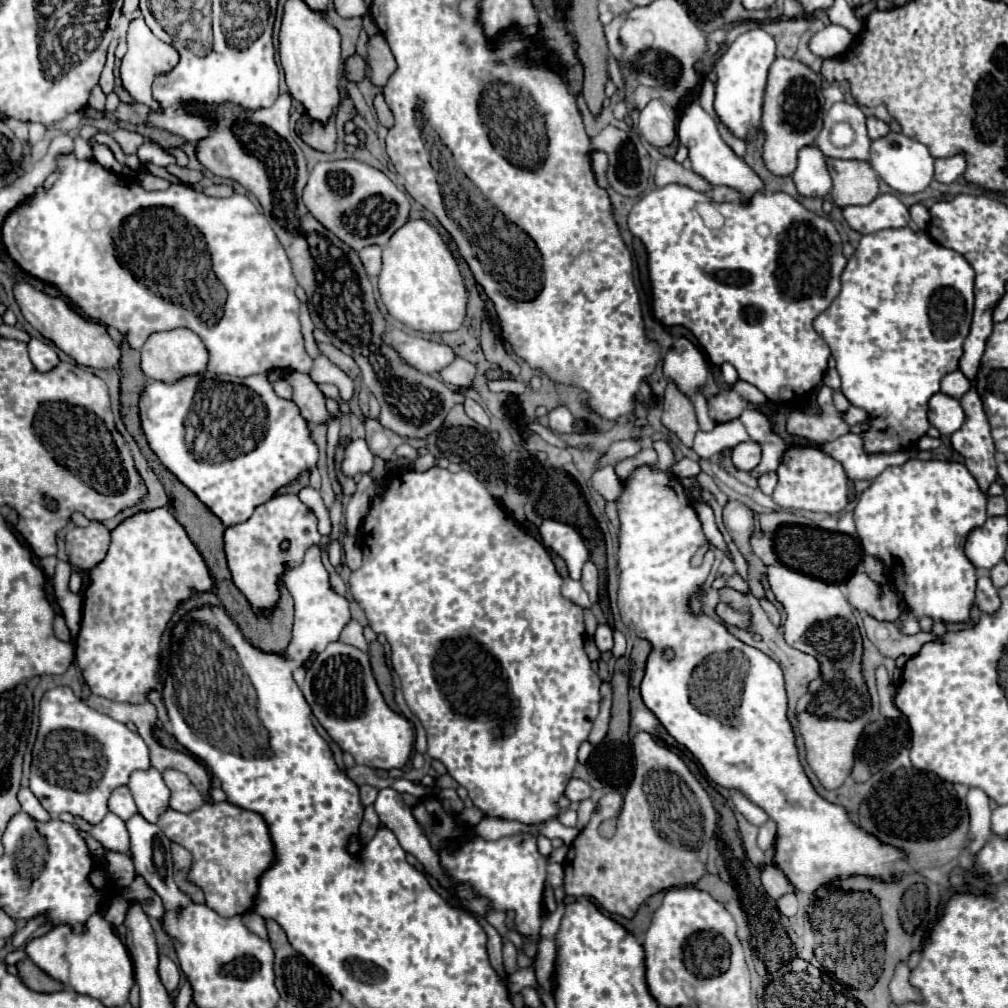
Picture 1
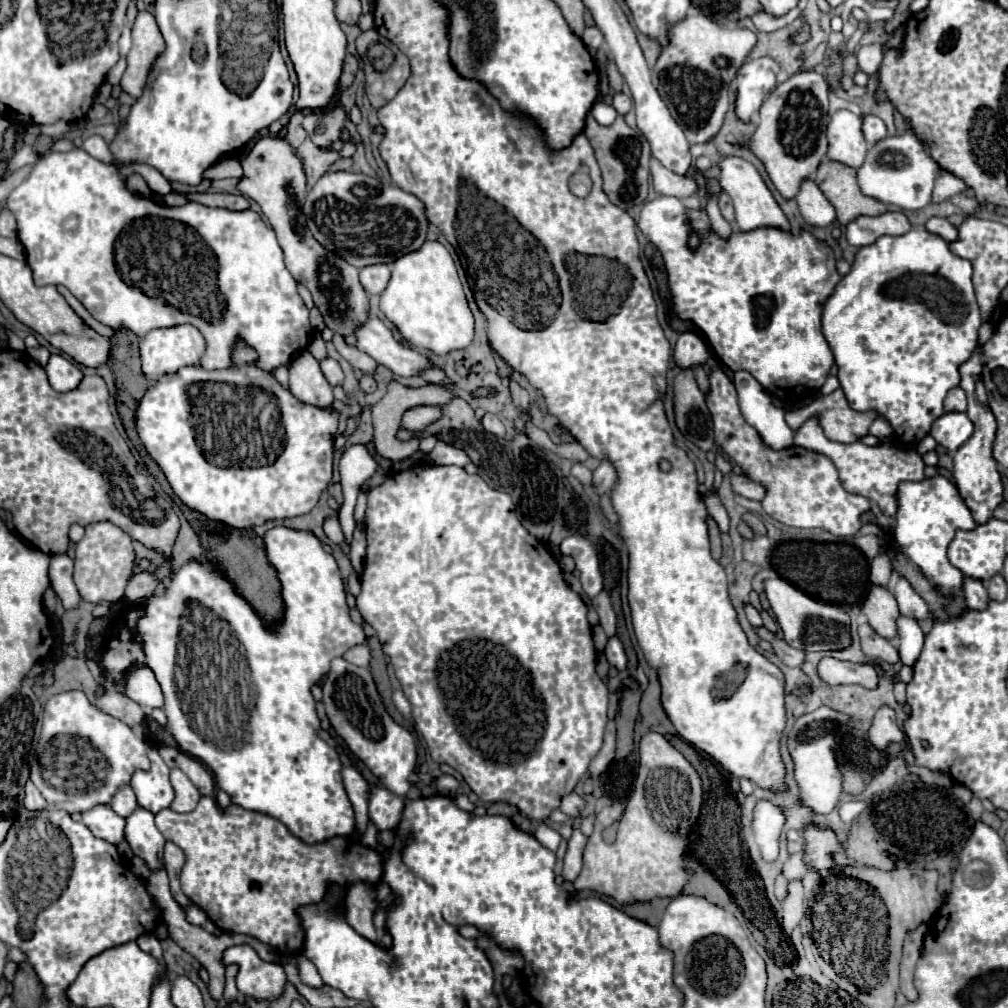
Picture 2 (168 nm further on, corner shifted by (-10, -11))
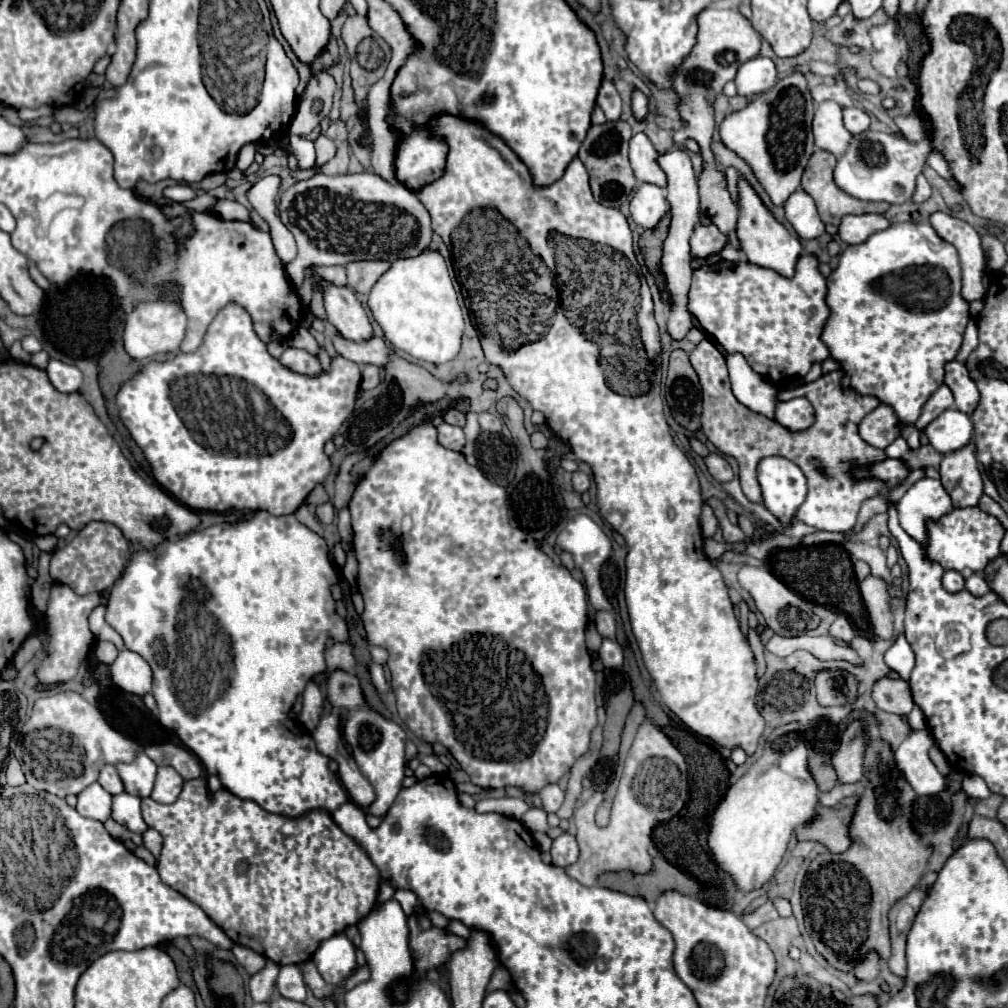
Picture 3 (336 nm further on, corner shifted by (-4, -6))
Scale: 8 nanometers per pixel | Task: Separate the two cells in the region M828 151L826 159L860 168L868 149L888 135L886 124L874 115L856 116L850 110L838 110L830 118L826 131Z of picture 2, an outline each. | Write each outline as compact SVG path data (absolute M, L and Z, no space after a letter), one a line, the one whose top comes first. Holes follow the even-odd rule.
M850 110L835 112L826 131L829 145L826 159L847 164L850 168L860 168L869 149L862 125L862 116L856 116Z
M864 115L862 120L864 139L868 142L869 147L889 136L886 124L879 118L879 116Z

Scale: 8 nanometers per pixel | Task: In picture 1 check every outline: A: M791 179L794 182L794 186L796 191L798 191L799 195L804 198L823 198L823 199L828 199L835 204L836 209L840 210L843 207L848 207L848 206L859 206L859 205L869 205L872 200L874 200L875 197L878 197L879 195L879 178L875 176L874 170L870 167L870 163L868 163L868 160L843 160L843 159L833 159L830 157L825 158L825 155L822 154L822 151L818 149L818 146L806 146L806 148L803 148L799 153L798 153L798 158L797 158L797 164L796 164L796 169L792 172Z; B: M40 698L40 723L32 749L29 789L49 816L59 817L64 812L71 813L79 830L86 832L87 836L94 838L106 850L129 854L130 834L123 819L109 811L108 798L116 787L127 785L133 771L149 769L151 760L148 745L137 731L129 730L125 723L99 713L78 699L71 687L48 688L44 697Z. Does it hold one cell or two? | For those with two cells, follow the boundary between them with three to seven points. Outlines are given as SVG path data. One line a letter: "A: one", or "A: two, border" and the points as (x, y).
A: two, border (825, 158), (825, 167), (831, 180), (829, 196)
B: two, border (108, 810), (98, 822), (94, 823), (85, 820), (79, 815), (75, 818)

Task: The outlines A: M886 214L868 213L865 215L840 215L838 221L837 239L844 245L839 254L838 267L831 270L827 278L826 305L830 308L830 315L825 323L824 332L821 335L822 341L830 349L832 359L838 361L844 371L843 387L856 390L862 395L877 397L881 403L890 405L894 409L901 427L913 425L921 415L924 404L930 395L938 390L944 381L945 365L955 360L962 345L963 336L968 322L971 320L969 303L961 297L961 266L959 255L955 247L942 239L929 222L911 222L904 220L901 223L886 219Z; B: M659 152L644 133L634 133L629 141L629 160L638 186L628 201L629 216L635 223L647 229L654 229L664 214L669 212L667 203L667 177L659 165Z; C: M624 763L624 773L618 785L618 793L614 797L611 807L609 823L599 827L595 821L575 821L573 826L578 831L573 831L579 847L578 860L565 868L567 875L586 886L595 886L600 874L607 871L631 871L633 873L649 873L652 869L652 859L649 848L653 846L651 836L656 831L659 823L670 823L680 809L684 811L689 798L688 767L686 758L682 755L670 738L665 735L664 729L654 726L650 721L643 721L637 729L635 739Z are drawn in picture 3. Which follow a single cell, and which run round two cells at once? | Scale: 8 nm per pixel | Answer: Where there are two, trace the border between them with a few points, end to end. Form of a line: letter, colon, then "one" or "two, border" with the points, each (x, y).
A: two, border (892, 221), (887, 227), (874, 232), (863, 242), (844, 245)
B: two, border (638, 183), (651, 182), (664, 188)
C: one

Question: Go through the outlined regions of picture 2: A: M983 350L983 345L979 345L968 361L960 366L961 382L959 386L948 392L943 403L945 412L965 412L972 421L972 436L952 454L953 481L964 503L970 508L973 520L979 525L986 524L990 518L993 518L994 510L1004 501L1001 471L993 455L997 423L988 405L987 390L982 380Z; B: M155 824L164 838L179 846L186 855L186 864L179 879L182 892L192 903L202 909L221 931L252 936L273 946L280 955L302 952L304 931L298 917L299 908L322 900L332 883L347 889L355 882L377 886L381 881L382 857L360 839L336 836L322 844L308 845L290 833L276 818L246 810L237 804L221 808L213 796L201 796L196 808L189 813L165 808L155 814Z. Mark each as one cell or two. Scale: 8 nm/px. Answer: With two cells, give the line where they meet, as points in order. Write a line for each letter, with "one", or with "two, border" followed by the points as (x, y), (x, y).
A: two, border (959, 384), (966, 397), (965, 412)
B: one

